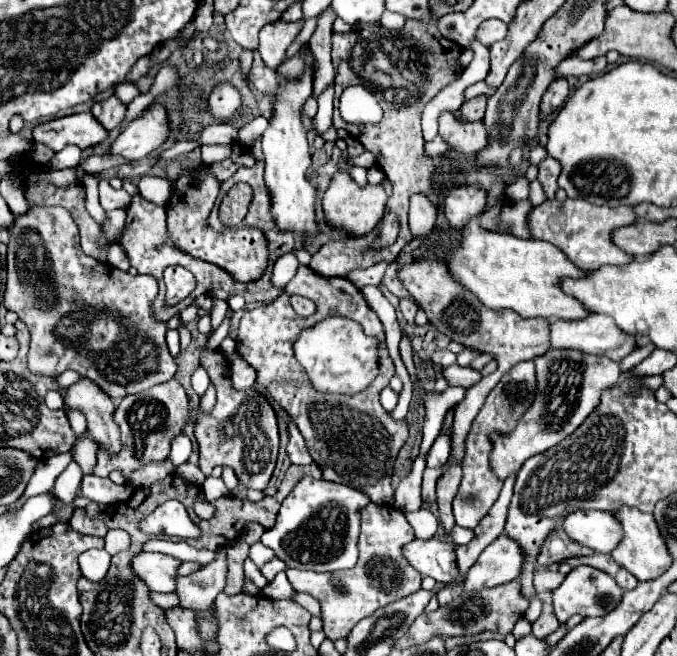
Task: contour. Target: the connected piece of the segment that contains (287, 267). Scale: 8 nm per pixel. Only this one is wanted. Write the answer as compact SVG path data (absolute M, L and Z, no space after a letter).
M290 252L290 254L282 254L276 262L274 262L274 270L272 270L272 284L274 288L284 288L292 276L296 274L300 262L296 260L296 256Z

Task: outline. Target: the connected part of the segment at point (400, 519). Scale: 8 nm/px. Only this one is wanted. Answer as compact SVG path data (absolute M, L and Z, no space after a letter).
M370 502L360 512L360 538L358 550L360 558L352 570L338 570L338 572L304 572L304 570L290 570L288 580L298 592L308 592L314 596L322 606L322 622L324 634L330 640L346 638L350 630L362 618L370 616L378 608L408 596L421 589L422 577L402 556L400 548L414 540L412 526L408 524L406 516L390 504L374 504Z

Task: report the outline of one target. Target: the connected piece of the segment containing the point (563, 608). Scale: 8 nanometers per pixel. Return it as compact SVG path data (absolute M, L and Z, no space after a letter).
M578 566L578 568L570 570L570 574L564 578L564 582L552 592L554 614L560 624L564 624L572 614L604 616L620 602L622 596L624 596L624 590L616 584L616 580L612 576L608 576L606 572L596 570L592 566Z

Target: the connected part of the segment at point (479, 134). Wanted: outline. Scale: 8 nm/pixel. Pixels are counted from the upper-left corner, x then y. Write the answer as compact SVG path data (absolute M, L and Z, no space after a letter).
M442 112L440 118L438 118L438 122L440 122L438 134L450 146L452 152L474 154L474 152L482 150L486 146L486 142L488 142L488 134L486 134L482 122L460 126L454 120L452 112Z

